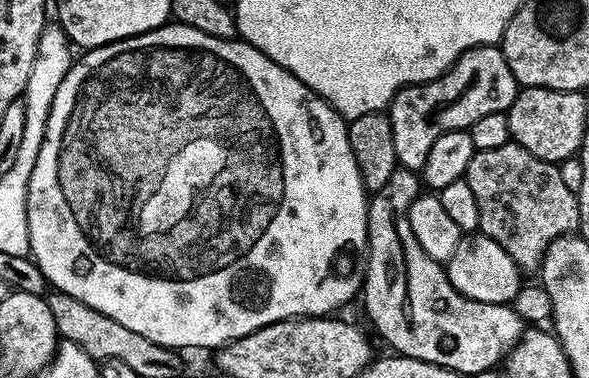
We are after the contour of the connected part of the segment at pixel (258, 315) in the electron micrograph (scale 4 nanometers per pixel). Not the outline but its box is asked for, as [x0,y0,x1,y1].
[28,23,370,351]

